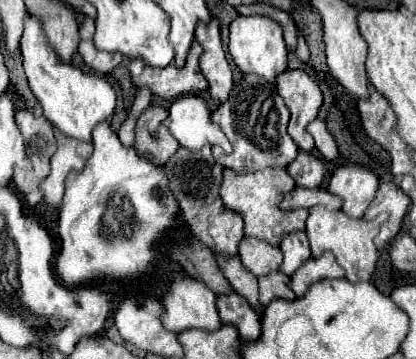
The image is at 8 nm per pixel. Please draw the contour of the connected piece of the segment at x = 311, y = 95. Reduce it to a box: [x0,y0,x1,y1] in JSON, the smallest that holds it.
[276,69,322,151]

